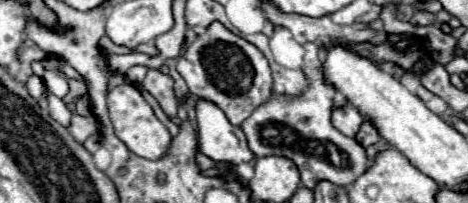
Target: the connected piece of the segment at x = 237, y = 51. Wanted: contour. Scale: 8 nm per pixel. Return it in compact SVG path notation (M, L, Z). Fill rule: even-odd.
M212 23L204 35L198 35L178 59L176 69L186 79L194 97L214 101L236 127L240 127L258 105L264 105L272 97L272 75L266 57L258 47L230 33L222 23Z

